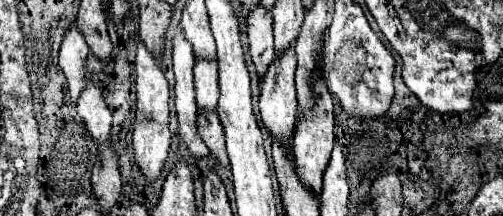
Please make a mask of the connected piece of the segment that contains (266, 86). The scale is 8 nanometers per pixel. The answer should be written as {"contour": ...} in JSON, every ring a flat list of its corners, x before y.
{"contour":[[293,44,289,50,277,54,277,58,273,60,273,64,269,66,269,72,265,72,265,80,261,80,261,94,259,94,259,110,261,110,261,118,265,128,271,132,271,136,279,138,283,144,289,144,293,138,293,128,297,122,297,98,295,98,295,52,293,52]]}

